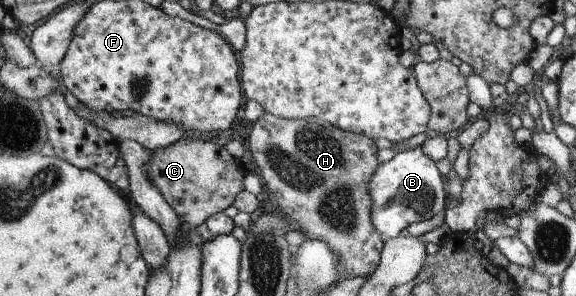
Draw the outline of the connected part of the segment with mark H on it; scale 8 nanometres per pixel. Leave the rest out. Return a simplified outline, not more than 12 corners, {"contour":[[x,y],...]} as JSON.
{"contour":[[263,113],[248,150],[277,210],[366,278],[374,141]]}

